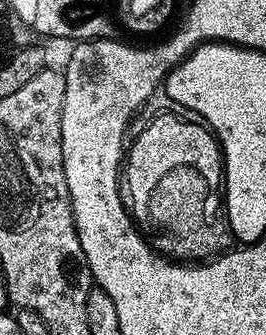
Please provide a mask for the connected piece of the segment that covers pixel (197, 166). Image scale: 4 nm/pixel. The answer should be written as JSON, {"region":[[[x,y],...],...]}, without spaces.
{"region":[[[176,105],[175,112],[181,116],[173,112],[161,112],[134,140],[132,137],[123,160],[127,207],[134,221],[162,256],[178,262],[205,262],[230,251],[235,244],[223,199],[221,144],[210,127],[189,117],[187,106]]]}

